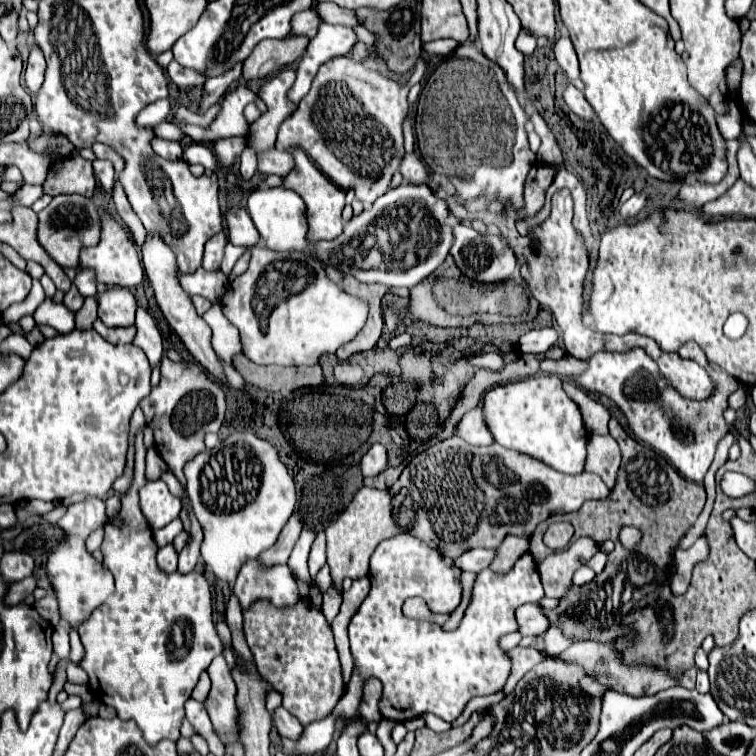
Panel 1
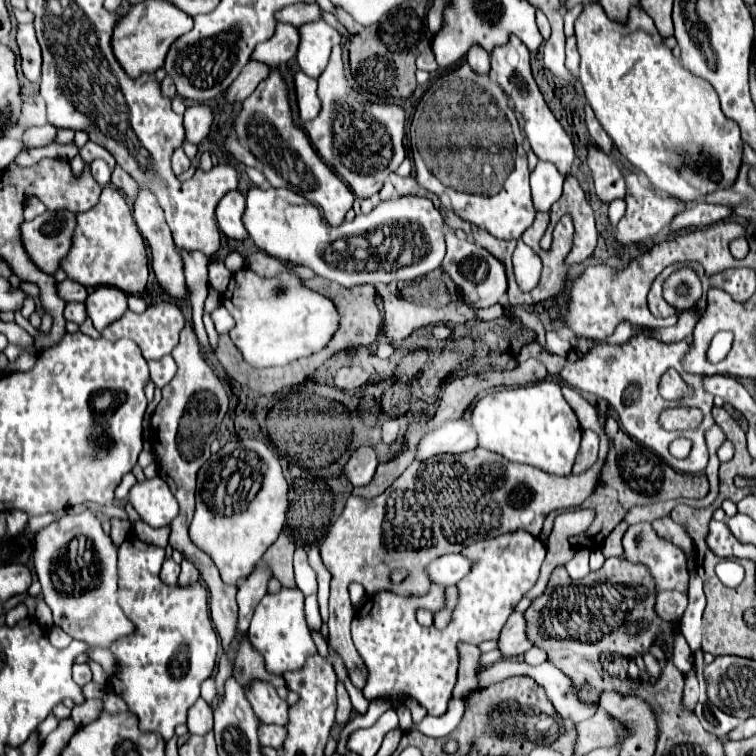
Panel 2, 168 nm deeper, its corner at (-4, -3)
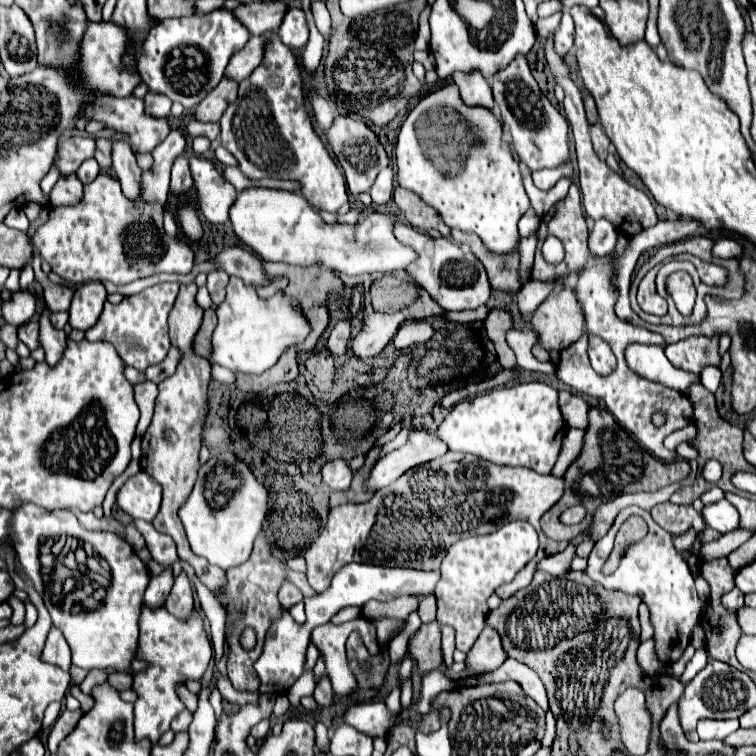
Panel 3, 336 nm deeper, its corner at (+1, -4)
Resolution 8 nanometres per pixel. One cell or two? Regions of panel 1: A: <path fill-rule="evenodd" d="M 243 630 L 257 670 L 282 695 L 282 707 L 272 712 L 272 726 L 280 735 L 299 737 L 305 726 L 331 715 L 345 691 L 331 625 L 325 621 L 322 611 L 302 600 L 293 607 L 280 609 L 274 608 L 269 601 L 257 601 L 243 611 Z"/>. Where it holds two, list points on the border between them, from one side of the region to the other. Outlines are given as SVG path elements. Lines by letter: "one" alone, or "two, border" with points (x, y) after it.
A: two, border (282, 707), (293, 716), (303, 727)

